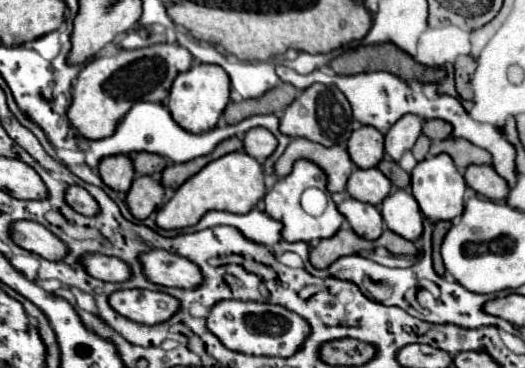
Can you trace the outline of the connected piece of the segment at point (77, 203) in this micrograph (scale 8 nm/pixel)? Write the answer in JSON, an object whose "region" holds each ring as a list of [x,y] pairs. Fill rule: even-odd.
{"region":[[[68,186],[66,192],[64,192],[64,200],[66,204],[70,204],[72,210],[76,210],[78,214],[84,214],[84,216],[94,216],[98,214],[98,204],[96,200],[80,186]]]}

